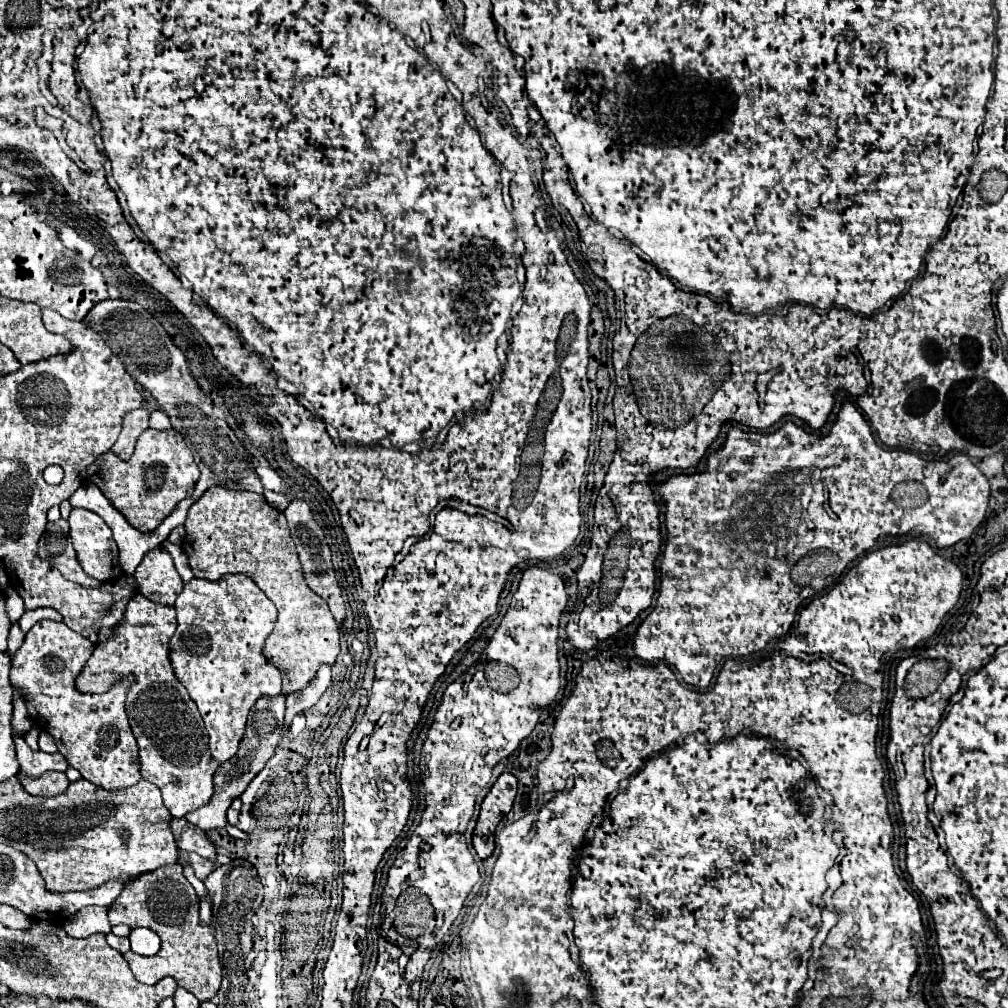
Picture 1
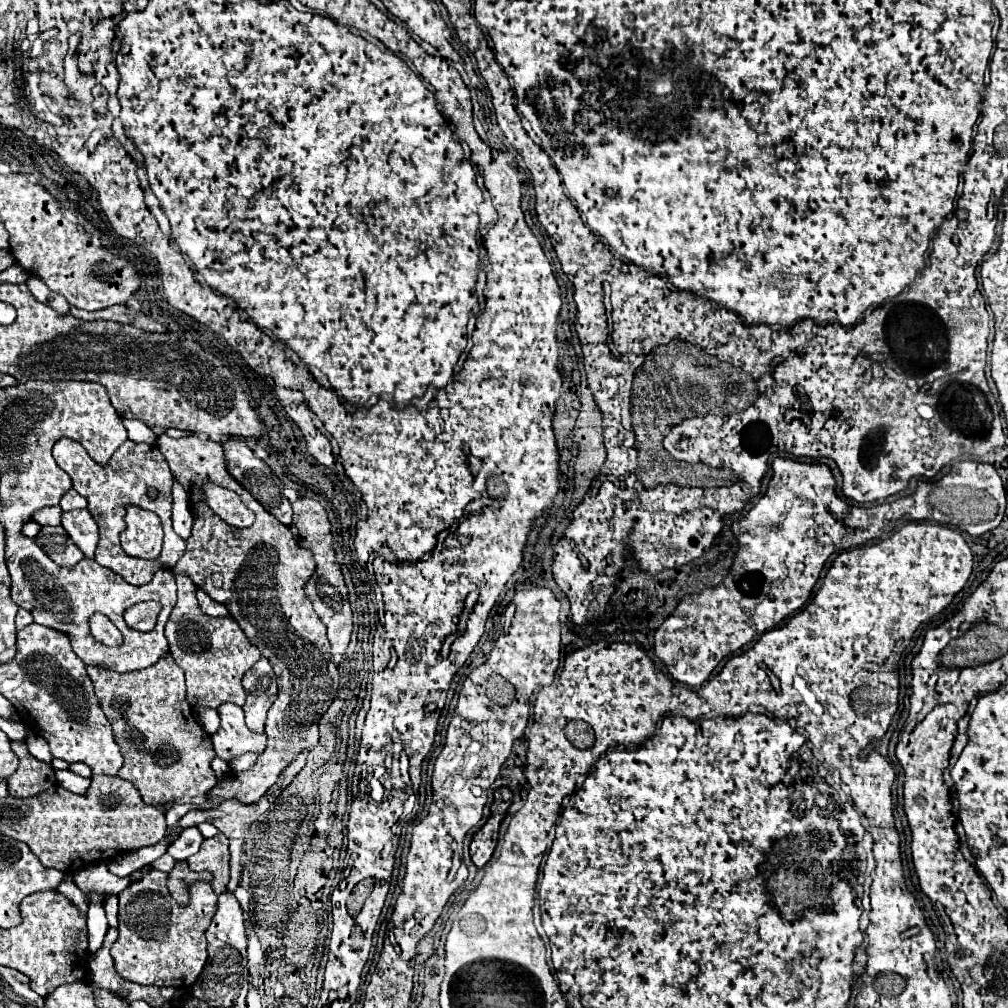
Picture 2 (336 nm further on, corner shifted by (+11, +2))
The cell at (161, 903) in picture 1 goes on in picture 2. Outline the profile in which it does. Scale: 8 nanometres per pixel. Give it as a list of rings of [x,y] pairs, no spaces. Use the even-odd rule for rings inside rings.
[[[151,869],[119,893],[119,937],[111,947],[111,955],[115,959],[115,971],[127,981],[187,989],[207,961],[205,931],[217,911],[217,895],[211,885],[203,881],[191,887],[191,901],[187,907],[181,907],[173,903],[165,881],[167,873]]]

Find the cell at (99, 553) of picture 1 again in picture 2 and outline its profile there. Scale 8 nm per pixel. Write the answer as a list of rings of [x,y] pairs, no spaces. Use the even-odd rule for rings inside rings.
[[[75,509],[75,511],[63,513],[61,525],[65,527],[65,531],[73,539],[73,543],[85,553],[85,557],[93,559],[99,531],[97,531],[97,523],[91,517],[89,509]]]

